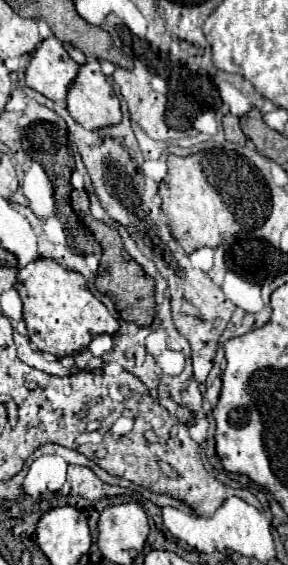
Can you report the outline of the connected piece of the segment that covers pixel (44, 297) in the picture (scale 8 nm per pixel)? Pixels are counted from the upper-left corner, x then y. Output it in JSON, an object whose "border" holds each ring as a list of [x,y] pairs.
{"border":[[[40,258],[18,270],[16,290],[24,304],[24,322],[28,326],[30,340],[38,350],[50,352],[56,358],[80,354],[98,334],[114,336],[118,332],[118,320],[88,290],[86,278],[52,260]]]}

